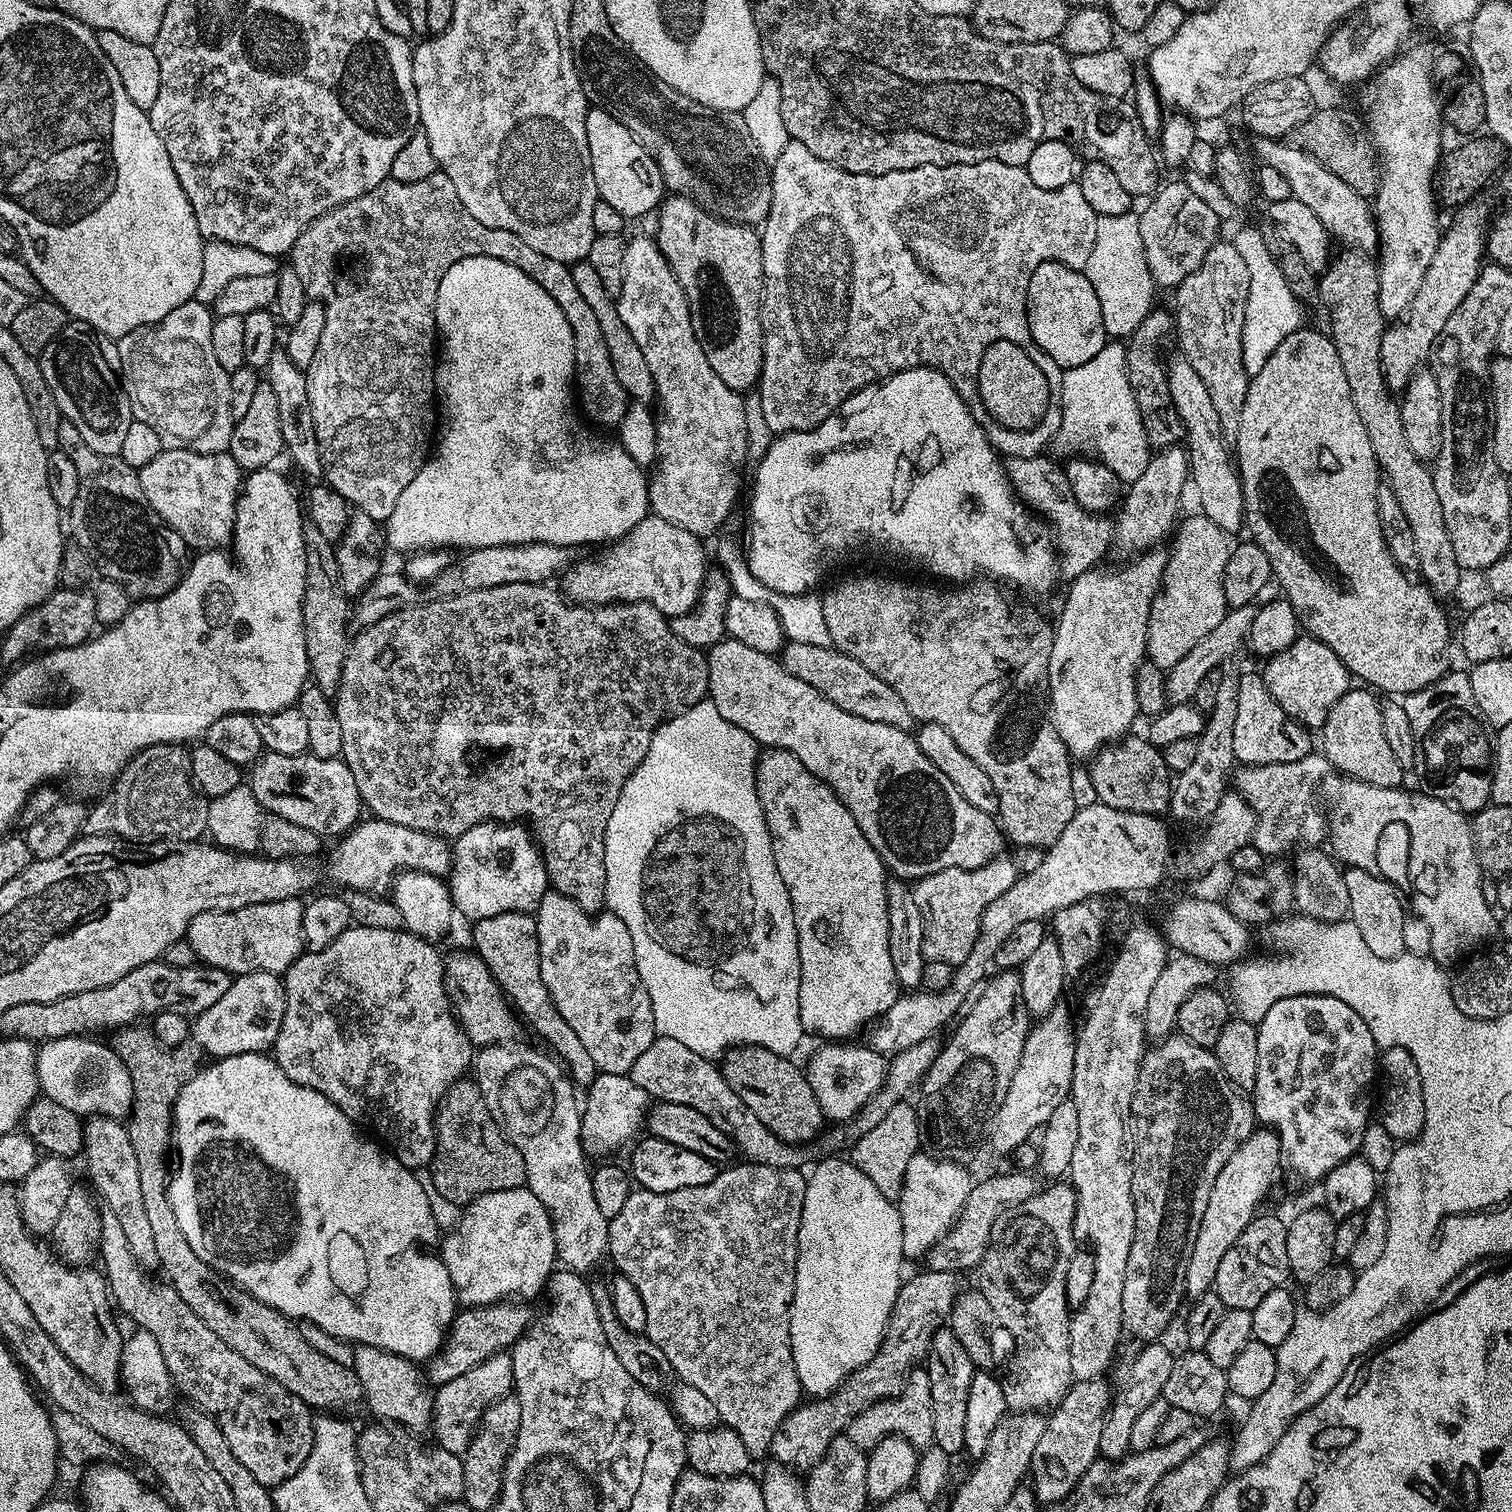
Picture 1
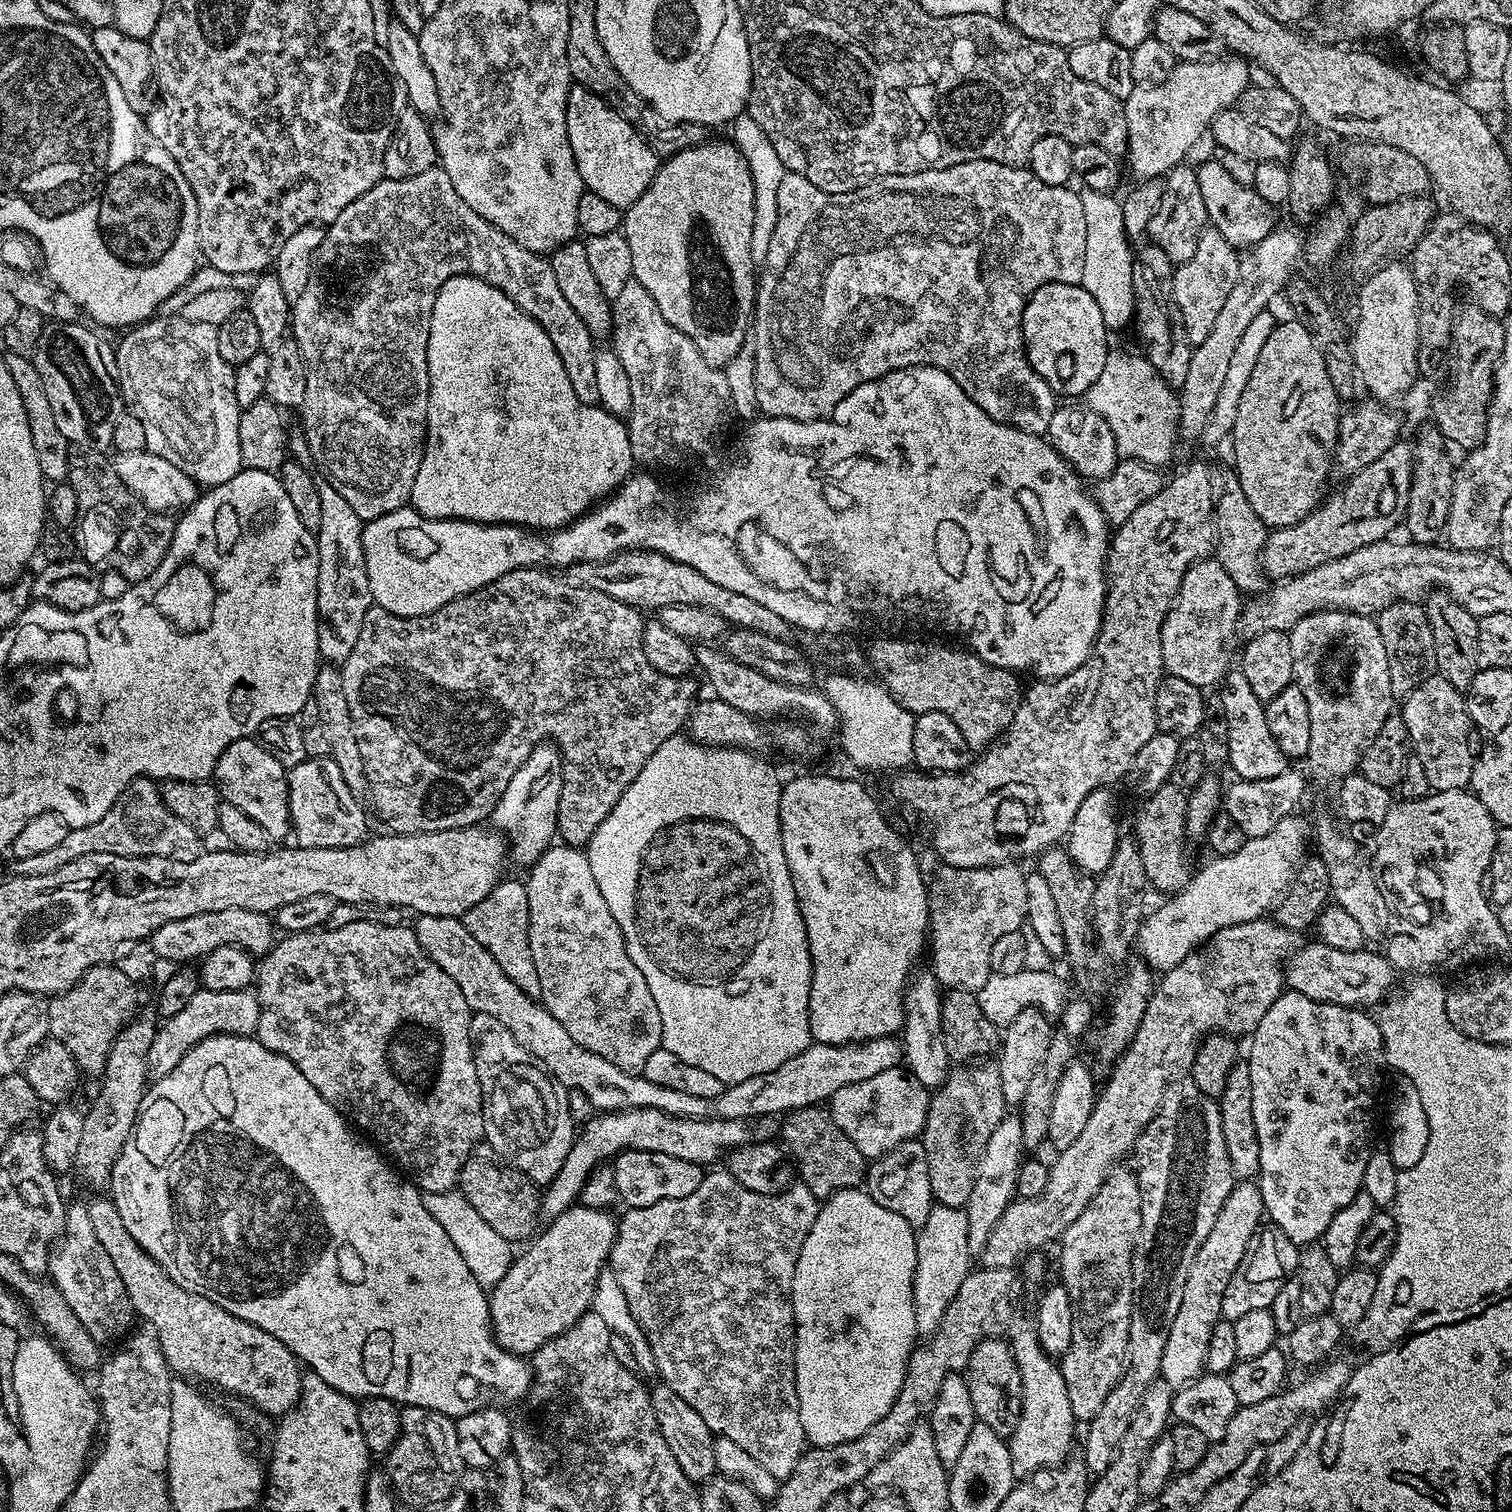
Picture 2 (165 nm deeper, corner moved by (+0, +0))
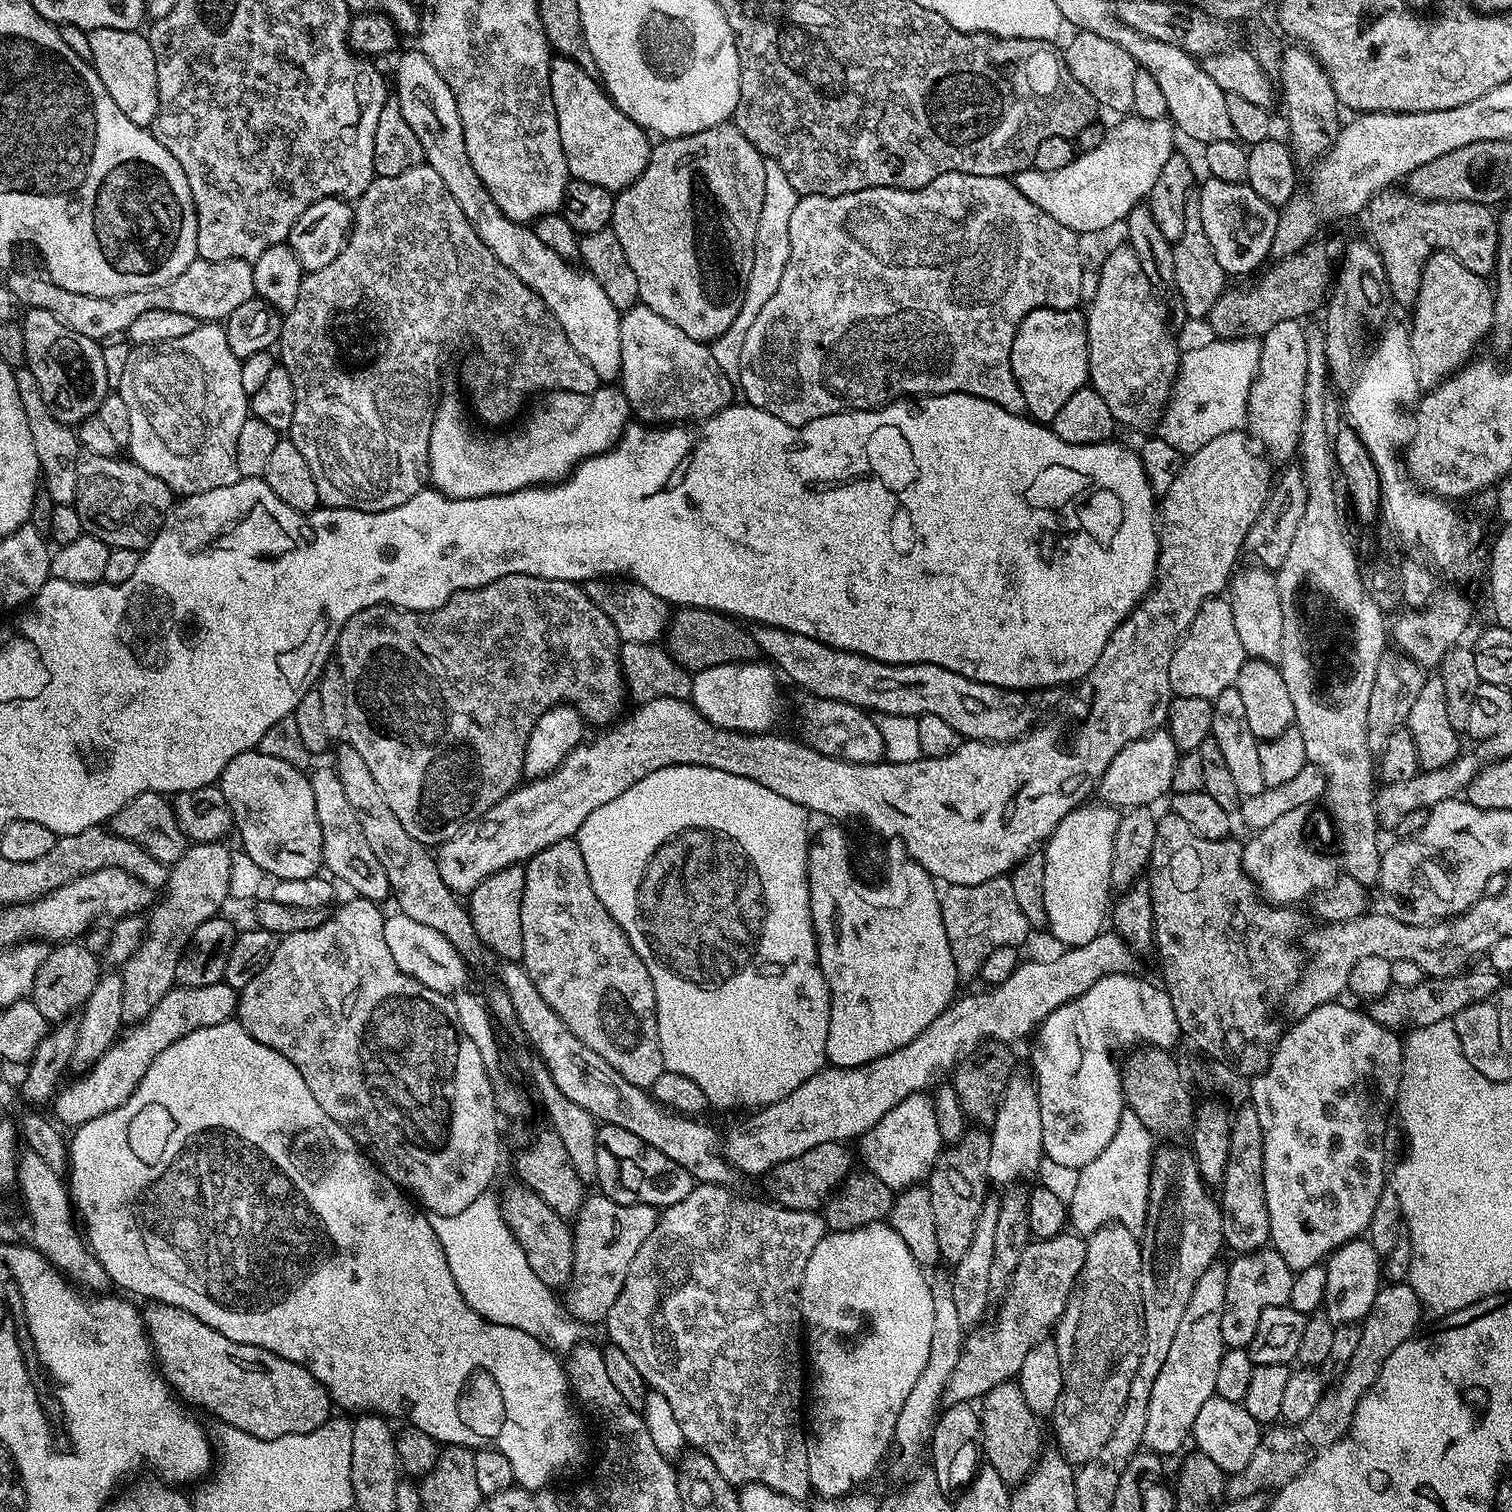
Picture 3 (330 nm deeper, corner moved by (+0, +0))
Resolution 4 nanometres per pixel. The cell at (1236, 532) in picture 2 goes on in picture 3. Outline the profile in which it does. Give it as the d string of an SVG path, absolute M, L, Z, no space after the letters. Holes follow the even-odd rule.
M1261 566L1241 567L1230 581L1230 603L1234 610L1234 626L1238 629L1238 638L1242 641L1245 653L1253 660L1279 661L1282 650L1282 598L1278 590L1276 572Z

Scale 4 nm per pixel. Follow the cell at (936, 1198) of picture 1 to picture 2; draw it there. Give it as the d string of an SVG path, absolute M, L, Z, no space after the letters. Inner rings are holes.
M933 1206L930 1218L916 1232L916 1273L914 1274L914 1322L920 1338L930 1338L938 1330L954 1294L968 1277L974 1254L966 1242L966 1214L963 1208Z

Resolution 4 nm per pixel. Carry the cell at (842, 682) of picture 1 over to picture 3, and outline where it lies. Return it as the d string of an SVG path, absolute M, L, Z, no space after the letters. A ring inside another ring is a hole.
M687 606L677 607L671 613L666 633L666 647L674 662L681 664L689 674L701 672L710 666L746 664L755 661L761 655L760 647L754 642L751 631L735 619L725 616L723 612Z

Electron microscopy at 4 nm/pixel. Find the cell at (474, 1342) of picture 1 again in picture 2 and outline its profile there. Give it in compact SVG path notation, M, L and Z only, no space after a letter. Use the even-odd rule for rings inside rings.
M567 1208L548 1222L548 1229L541 1231L521 1256L519 1253L513 1259L502 1282L490 1290L488 1313L498 1346L521 1358L531 1357L546 1341L558 1338L590 1311L594 1286L616 1242L618 1220L612 1214L603 1208Z

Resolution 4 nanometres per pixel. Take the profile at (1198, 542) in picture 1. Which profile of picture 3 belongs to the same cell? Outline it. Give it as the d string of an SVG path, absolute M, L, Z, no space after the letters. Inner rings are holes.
M1224 598L1207 600L1194 614L1194 622L1190 622L1188 632L1180 640L1180 645L1174 650L1174 658L1170 658L1170 686L1173 696L1182 698L1206 698L1215 700L1222 690L1233 687L1238 678L1238 670L1242 670L1246 653L1238 638L1238 629L1234 626L1234 610L1231 603Z

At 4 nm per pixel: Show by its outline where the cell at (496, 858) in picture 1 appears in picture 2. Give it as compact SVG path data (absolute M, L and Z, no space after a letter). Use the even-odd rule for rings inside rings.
M536 745L524 765L510 778L506 794L490 809L490 824L506 837L506 852L516 864L530 866L557 839L558 798L562 798L562 758L557 745Z

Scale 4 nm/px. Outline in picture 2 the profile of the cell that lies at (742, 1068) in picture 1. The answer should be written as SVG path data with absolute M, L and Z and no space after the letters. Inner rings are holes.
M817 1106L789 1112L779 1121L778 1136L798 1173L799 1183L809 1187L820 1202L838 1190L859 1188L865 1183L866 1158L858 1146L838 1130L831 1111Z

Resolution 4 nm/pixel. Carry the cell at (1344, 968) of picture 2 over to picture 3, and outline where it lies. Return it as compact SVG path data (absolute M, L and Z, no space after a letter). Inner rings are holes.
M1481 966L1477 972L1471 972L1459 976L1426 978L1418 986L1410 986L1409 988L1393 986L1389 988L1386 995L1371 1001L1371 1018L1374 1022L1393 1030L1425 1028L1426 1026L1434 1026L1434 1022L1452 1020L1462 1010L1466 1010L1466 1006L1490 998L1490 994L1494 994L1502 986L1501 973L1494 972L1487 966Z

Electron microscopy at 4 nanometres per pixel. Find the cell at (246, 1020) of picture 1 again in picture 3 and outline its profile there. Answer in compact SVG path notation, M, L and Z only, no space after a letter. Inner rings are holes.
M223 982L214 986L193 988L173 986L162 998L162 1002L158 1002L158 1006L150 1010L146 1019L141 1020L139 1024L131 1025L116 1043L106 1050L106 1054L102 1054L92 1063L85 1071L88 1073L81 1080L72 1080L68 1085L65 1083L57 1091L50 1104L53 1112L51 1115L61 1125L69 1124L69 1129L75 1130L80 1125L125 1104L130 1094L134 1094L134 1090L142 1082L146 1070L154 1066L154 1058L158 1058L158 1054L162 1054L166 1046L174 1046L178 1038L186 1038L186 1034L194 1030L218 1026L233 1019L236 1016L237 1003L237 989Z

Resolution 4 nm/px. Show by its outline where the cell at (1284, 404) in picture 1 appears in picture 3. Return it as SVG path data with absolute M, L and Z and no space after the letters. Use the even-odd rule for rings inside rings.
M1283 320L1260 340L1258 374L1250 390L1246 424L1258 444L1260 439L1259 447L1273 461L1295 457L1300 446L1306 390L1307 338L1305 325L1302 325L1300 320Z

